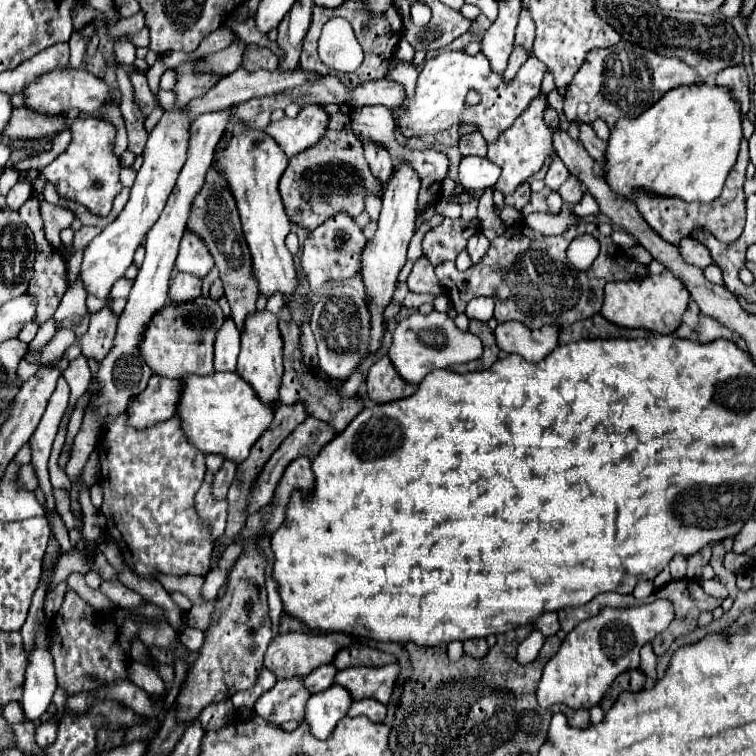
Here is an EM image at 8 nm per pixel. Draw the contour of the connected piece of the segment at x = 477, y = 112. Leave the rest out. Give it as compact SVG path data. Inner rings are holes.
M443 52L431 60L425 60L413 98L405 98L393 110L393 116L397 120L397 128L405 138L437 134L441 130L447 130L449 126L475 124L485 140L491 142L497 140L499 132L509 128L509 124L513 124L513 120L517 120L517 116L521 116L521 112L529 106L529 100L537 96L545 72L545 64L541 64L541 60L537 60L535 56L529 56L523 68L517 72L515 80L511 84L505 84L499 74L491 72L489 62L483 54L469 56L465 52ZM469 90L479 92L481 102L477 106L465 106L465 96Z

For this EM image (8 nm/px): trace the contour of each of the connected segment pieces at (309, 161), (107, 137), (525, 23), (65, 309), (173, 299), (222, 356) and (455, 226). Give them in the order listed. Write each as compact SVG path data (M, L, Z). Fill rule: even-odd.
M341 104L337 114L329 116L329 126L325 136L311 148L299 152L297 156L289 158L287 170L279 180L279 194L285 204L285 212L291 222L299 224L305 230L315 230L323 220L333 216L333 212L347 212L349 216L357 216L363 212L363 196L367 192L381 196L381 184L373 180L369 166L365 164L363 144L353 136L349 124L349 108ZM301 190L311 190L311 202L305 204L301 200Z
M79 116L71 124L71 132L73 132L73 140L69 148L63 154L59 154L49 166L39 170L39 176L33 182L33 190L35 194L41 192L41 178L43 178L45 182L51 182L55 186L61 198L85 206L91 214L107 216L115 196L123 188L119 180L119 160L113 154L115 128L113 124L97 116Z
M523 10L519 16L519 26L515 30L515 46L523 46L531 54L533 38L535 38L535 24L533 24L529 12Z
M69 286L69 290L65 292L65 296L63 296L63 300L61 300L59 308L57 308L54 314L57 330L62 320L75 318L75 316L85 316L85 312L87 312L87 308L85 308L85 298L87 298L85 292L87 292L85 288Z
M177 274L171 288L169 288L169 302L171 304L185 304L187 300L195 300L201 294L201 280L189 274Z
M225 320L215 336L215 370L217 372L233 372L237 368L239 356L239 336L233 320Z
M445 218L441 226L429 230L423 238L423 254L429 258L433 266L443 262L455 262L457 254L465 248L469 236L477 234L477 218L465 222L461 218L451 220ZM441 256L441 258L439 258Z

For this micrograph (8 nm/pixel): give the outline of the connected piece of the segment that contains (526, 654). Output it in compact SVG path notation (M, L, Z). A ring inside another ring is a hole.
M533 630L533 632L519 644L519 648L517 648L517 662L519 662L519 664L529 664L529 662L533 662L533 658L537 658L543 642L545 642L543 634L537 632L537 630Z

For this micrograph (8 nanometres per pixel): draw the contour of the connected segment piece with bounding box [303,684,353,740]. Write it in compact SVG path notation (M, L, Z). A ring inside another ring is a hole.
M333 684L333 688L327 688L325 692L317 692L307 700L303 720L309 724L309 730L315 738L325 740L333 732L337 720L341 720L347 714L351 702L353 700L349 692Z

